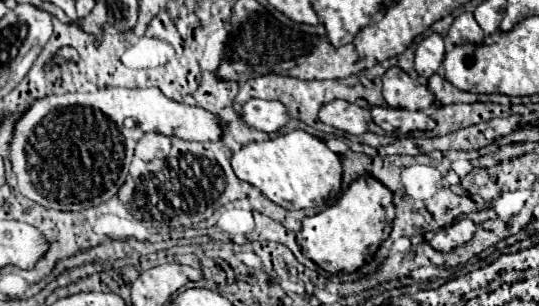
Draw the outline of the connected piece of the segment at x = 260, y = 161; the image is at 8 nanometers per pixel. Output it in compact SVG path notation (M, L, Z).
M303 130L277 134L275 138L263 142L251 142L243 146L237 154L233 154L231 166L237 178L253 184L271 202L287 210L323 206L323 202L333 200L341 192L341 158L331 152L325 142Z

